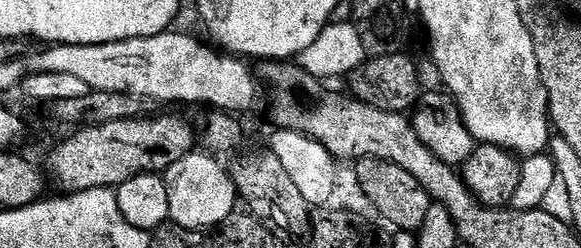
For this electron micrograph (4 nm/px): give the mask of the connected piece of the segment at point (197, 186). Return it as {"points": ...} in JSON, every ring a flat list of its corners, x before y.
{"points":[[194,150,179,158,175,166,163,173,167,186,169,220,172,223,178,224,180,228,213,230,234,215,236,208,233,207,239,204,237,187,227,168,217,160,220,159,208,151]]}

